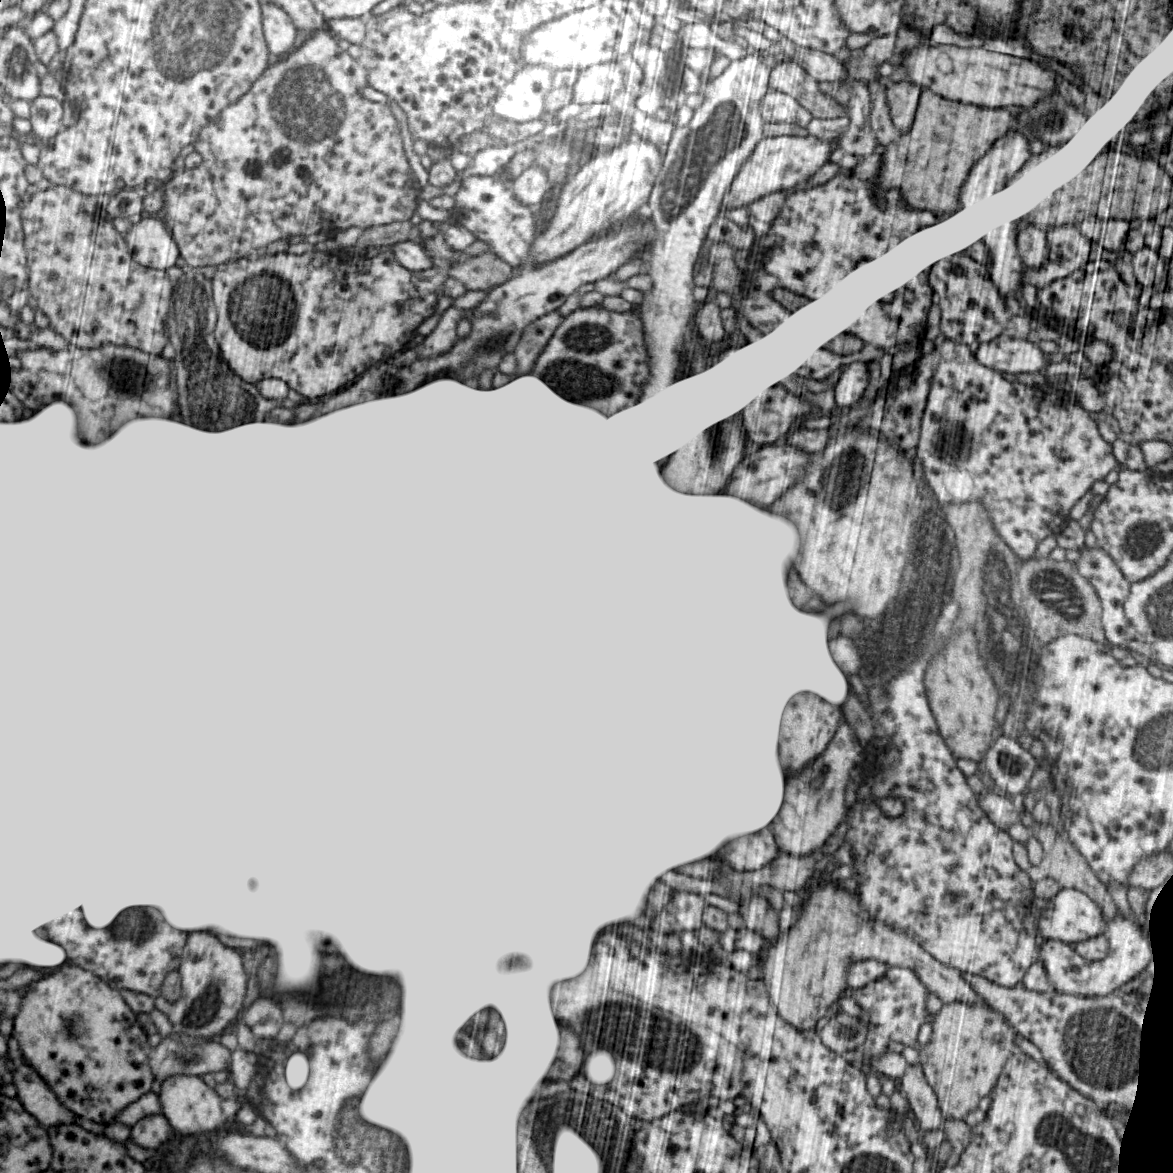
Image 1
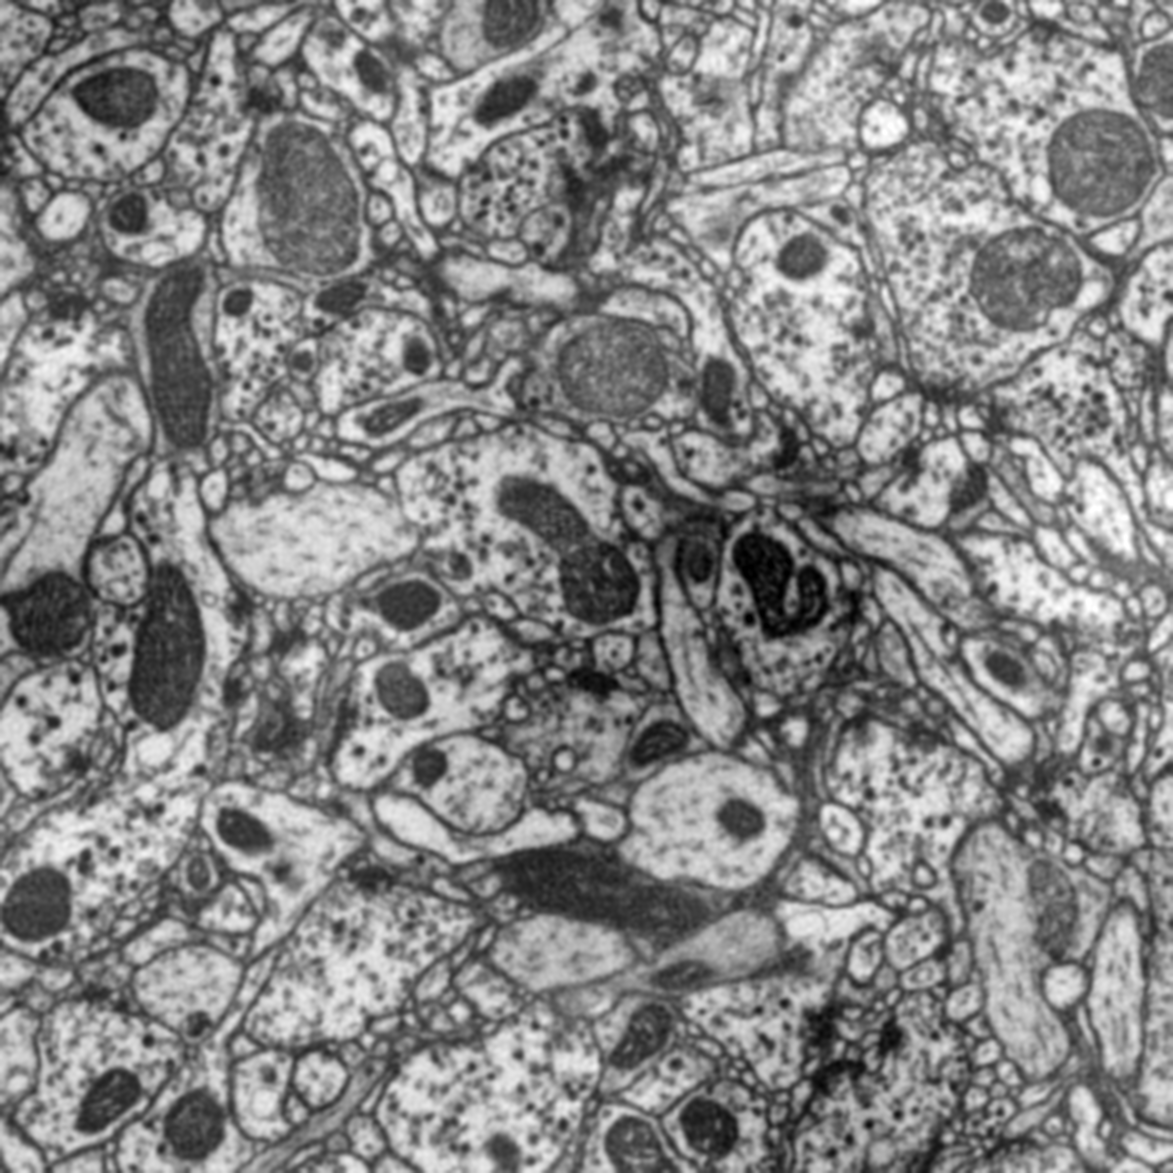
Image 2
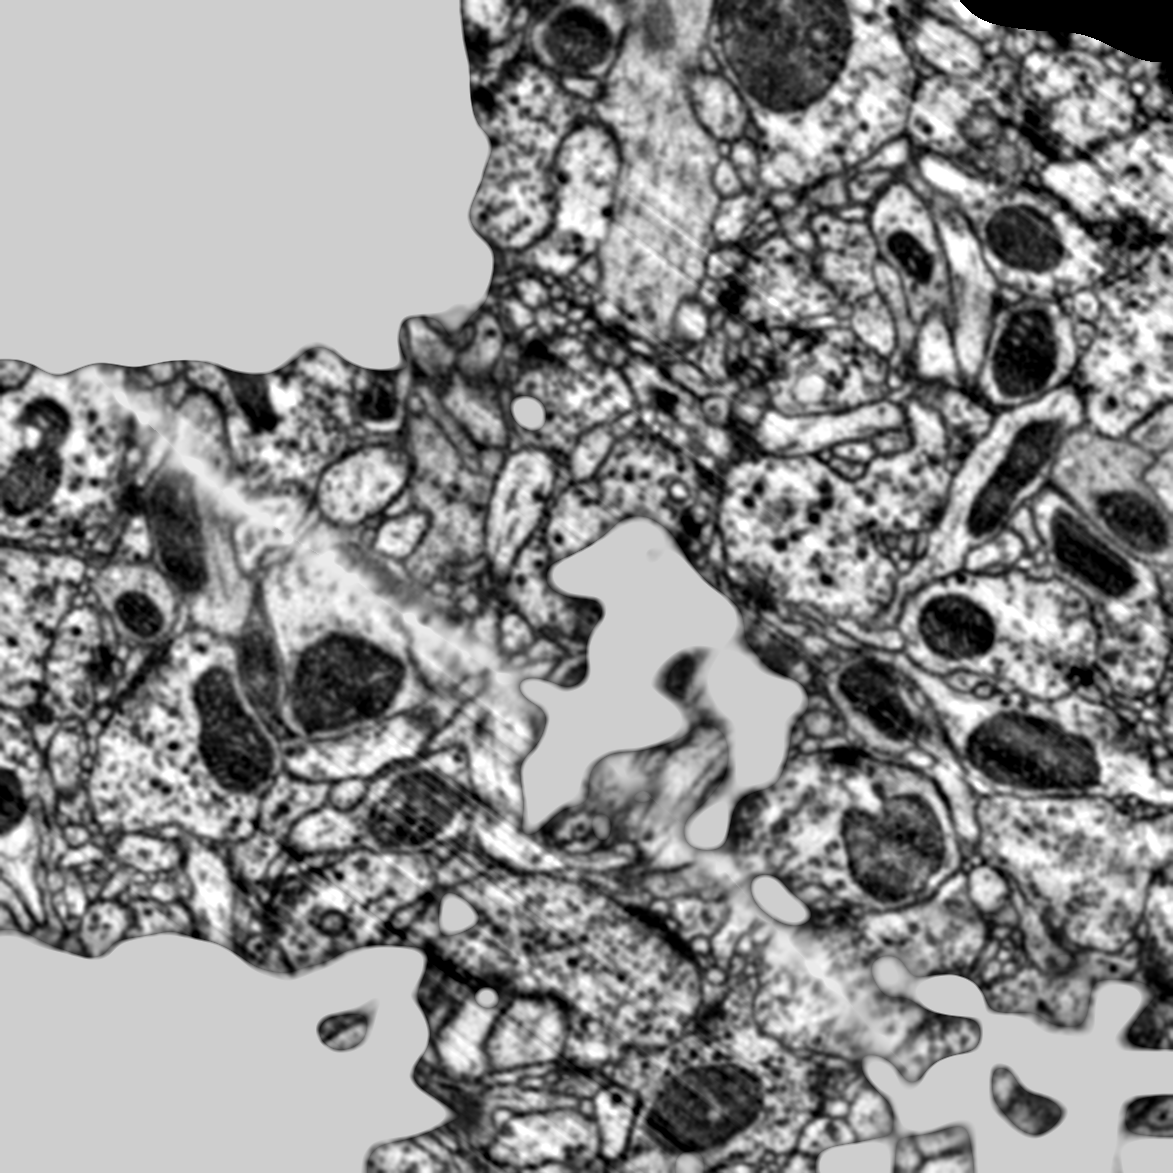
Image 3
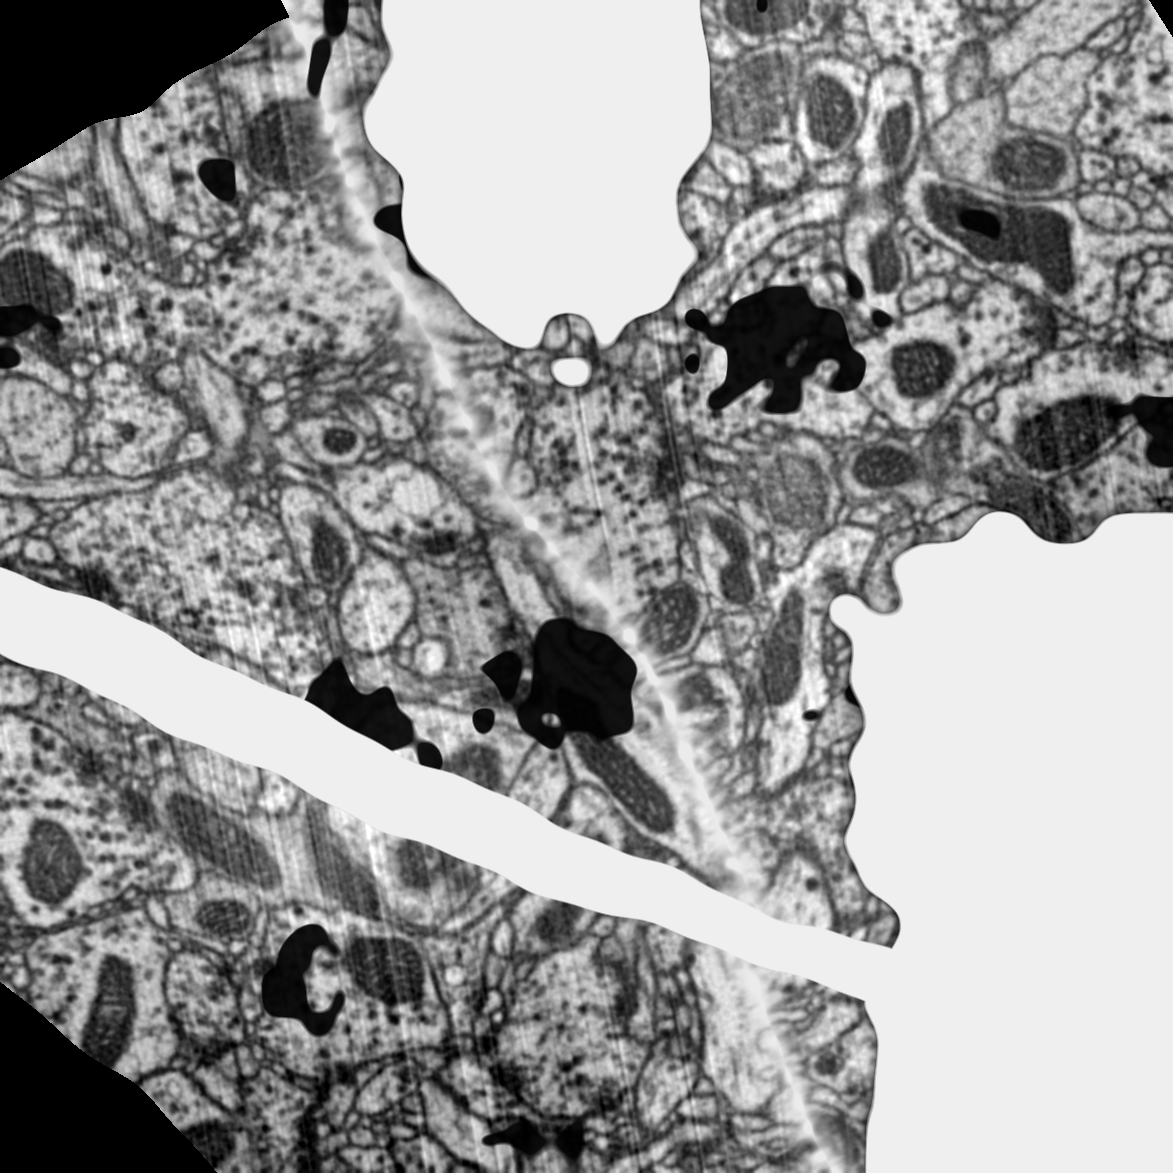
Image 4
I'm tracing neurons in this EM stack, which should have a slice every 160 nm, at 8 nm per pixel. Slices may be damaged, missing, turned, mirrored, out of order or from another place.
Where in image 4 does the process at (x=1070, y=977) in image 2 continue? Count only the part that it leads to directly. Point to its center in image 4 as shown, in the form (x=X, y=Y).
(x=470, y=1139)

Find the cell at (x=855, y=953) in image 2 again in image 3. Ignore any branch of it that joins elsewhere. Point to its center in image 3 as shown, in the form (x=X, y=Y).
(x=151, y=853)

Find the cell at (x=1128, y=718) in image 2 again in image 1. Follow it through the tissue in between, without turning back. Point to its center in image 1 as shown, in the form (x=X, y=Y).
(x=704, y=156)

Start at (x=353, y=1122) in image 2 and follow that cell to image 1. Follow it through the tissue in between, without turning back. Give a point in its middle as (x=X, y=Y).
(x=1153, y=869)

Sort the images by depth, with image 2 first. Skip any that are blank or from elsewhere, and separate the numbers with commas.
2, 1, 4, 3

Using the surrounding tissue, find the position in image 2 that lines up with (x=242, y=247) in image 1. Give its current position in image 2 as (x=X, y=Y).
(x=876, y=228)

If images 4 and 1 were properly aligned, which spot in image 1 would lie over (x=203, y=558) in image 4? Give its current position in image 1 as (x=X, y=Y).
(x=913, y=861)

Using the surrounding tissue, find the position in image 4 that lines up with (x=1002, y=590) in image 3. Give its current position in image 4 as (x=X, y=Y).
(x=942, y=311)

